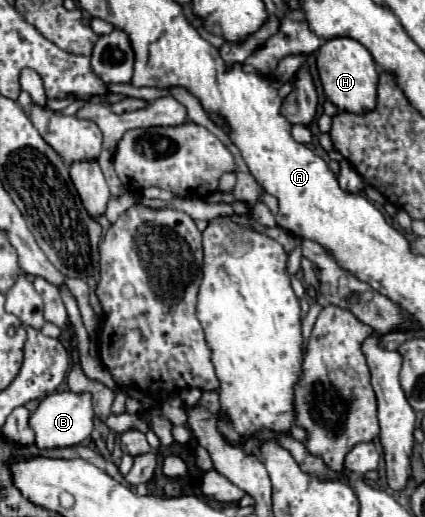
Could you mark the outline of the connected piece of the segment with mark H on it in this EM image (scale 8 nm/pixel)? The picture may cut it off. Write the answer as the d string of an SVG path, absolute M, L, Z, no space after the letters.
M334 37L322 43L316 51L316 65L326 97L340 109L350 113L366 113L376 107L378 71L370 51L350 37Z

